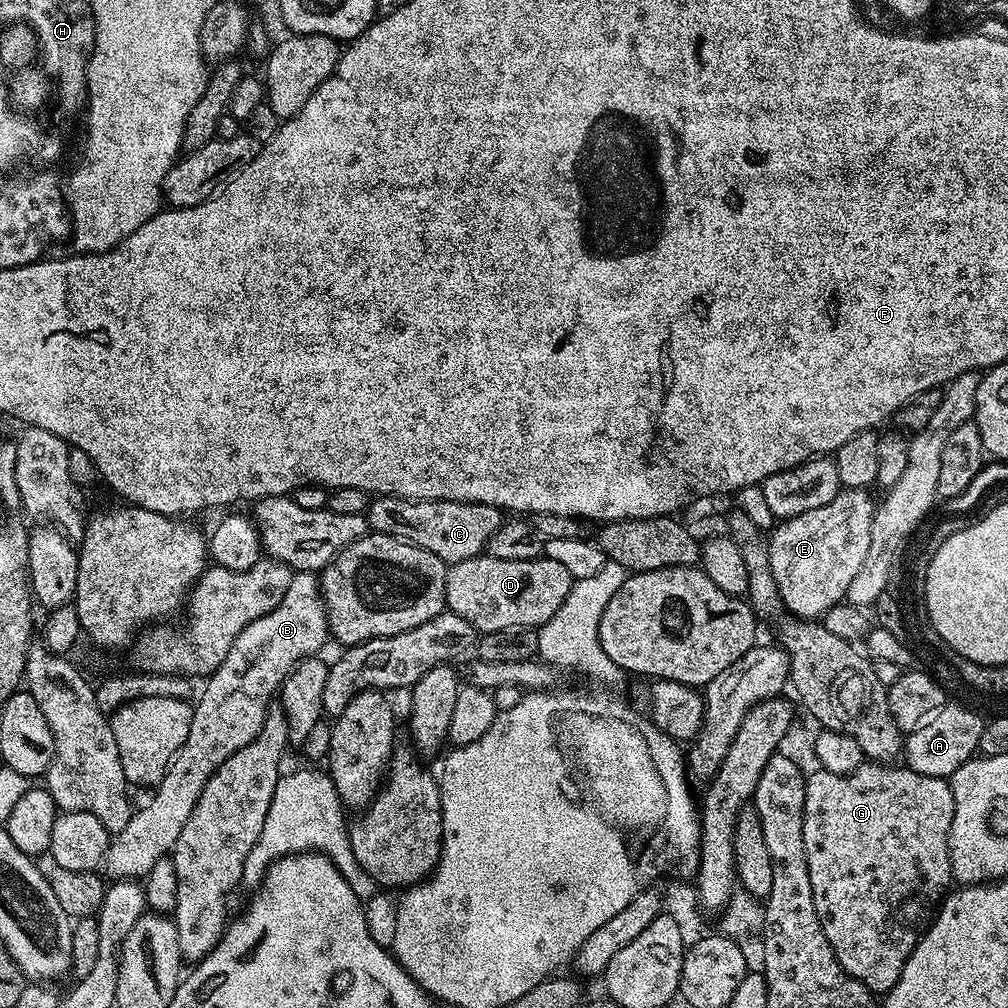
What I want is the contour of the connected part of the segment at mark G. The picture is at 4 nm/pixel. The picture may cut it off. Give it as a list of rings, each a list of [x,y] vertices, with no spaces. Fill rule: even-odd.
[[[865,762],[858,766],[858,770],[845,776],[823,770],[816,770],[813,776],[811,773],[806,779],[806,806],[802,822],[802,842],[806,842],[806,867],[810,870],[810,890],[814,894],[814,910],[818,910],[818,922],[822,922],[826,942],[830,942],[844,973],[862,982],[862,986],[869,988],[873,994],[887,994],[898,982],[916,943],[928,931],[928,925],[932,923],[944,897],[949,895],[954,884],[948,845],[950,826],[954,822],[951,783],[942,776],[918,774],[907,766],[892,767],[896,766],[888,762]]]

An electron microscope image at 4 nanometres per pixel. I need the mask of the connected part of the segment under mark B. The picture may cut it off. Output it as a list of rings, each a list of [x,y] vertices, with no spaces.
[[[298,572],[293,575],[290,582],[290,590],[286,590],[286,598],[270,610],[262,618],[250,622],[238,638],[234,638],[234,646],[230,646],[230,654],[222,658],[222,662],[207,677],[205,686],[199,693],[192,709],[192,721],[190,722],[190,734],[186,734],[186,742],[182,742],[176,756],[164,769],[164,776],[159,784],[155,785],[152,801],[145,808],[137,807],[133,811],[130,822],[126,822],[126,830],[115,833],[111,837],[108,849],[104,855],[103,871],[112,875],[113,881],[136,880],[144,878],[159,859],[167,857],[172,847],[178,842],[178,834],[182,834],[182,826],[186,826],[186,818],[190,818],[190,810],[198,802],[202,794],[202,786],[246,742],[250,742],[262,730],[262,718],[266,714],[269,704],[273,703],[274,697],[280,691],[293,666],[308,656],[317,655],[324,643],[329,643],[330,633],[328,631],[328,610],[324,606],[324,598],[320,594],[320,582],[315,572]]]

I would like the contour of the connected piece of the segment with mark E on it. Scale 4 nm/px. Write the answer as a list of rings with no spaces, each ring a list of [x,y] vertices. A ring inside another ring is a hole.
[[[844,488],[826,506],[779,521],[771,529],[767,537],[770,570],[774,574],[774,582],[778,582],[781,605],[789,608],[793,617],[815,621],[847,597],[850,582],[854,582],[854,574],[858,574],[862,562],[866,562],[866,550],[870,550],[870,530],[877,501],[868,495],[863,488]]]

